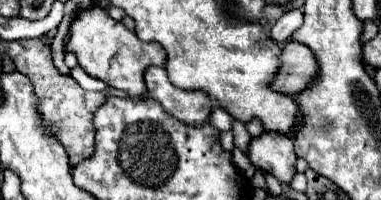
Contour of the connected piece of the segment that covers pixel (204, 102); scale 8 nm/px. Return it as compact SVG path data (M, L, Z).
M151 66L149 72L145 72L145 84L147 84L147 90L149 90L149 96L153 100L157 100L163 110L167 114L173 114L177 120L189 124L189 126L201 126L201 124L207 124L209 122L209 114L213 110L213 100L203 94L203 92L187 92L187 90L179 90L177 86L173 86L167 78L167 72L165 68L157 68L157 66Z

